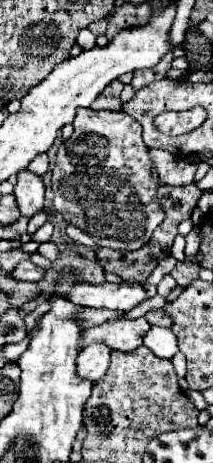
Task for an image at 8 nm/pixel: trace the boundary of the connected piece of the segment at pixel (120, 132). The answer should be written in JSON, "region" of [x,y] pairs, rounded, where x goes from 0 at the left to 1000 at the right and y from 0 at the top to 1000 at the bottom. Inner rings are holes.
{"region":[[[376,235],[338,261],[347,292],[291,309],[272,322],[272,343],[244,365],[244,413],[254,447],[291,460],[300,477],[366,490],[423,508],[460,533],[638,542],[676,533],[723,495],[761,482],[770,456],[732,430],[732,408],[761,400],[723,387],[723,361],[695,339],[695,317],[667,305],[667,274],[638,257],[535,244],[535,240],[441,240]]]}

